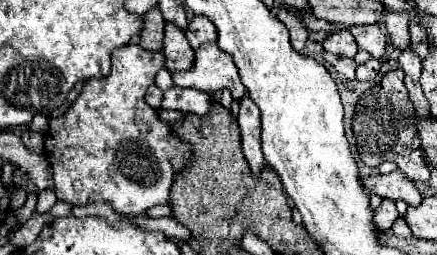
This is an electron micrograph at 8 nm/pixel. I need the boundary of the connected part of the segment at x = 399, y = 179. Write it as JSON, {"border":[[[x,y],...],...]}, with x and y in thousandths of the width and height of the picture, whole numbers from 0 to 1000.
{"border":[[[913,667],[867,690],[840,690],[831,698],[831,729],[849,761],[890,784],[927,784],[936,808],[954,808],[963,792],[963,761],[950,737],[950,722],[936,698],[927,698],[927,682],[918,682]]]}

